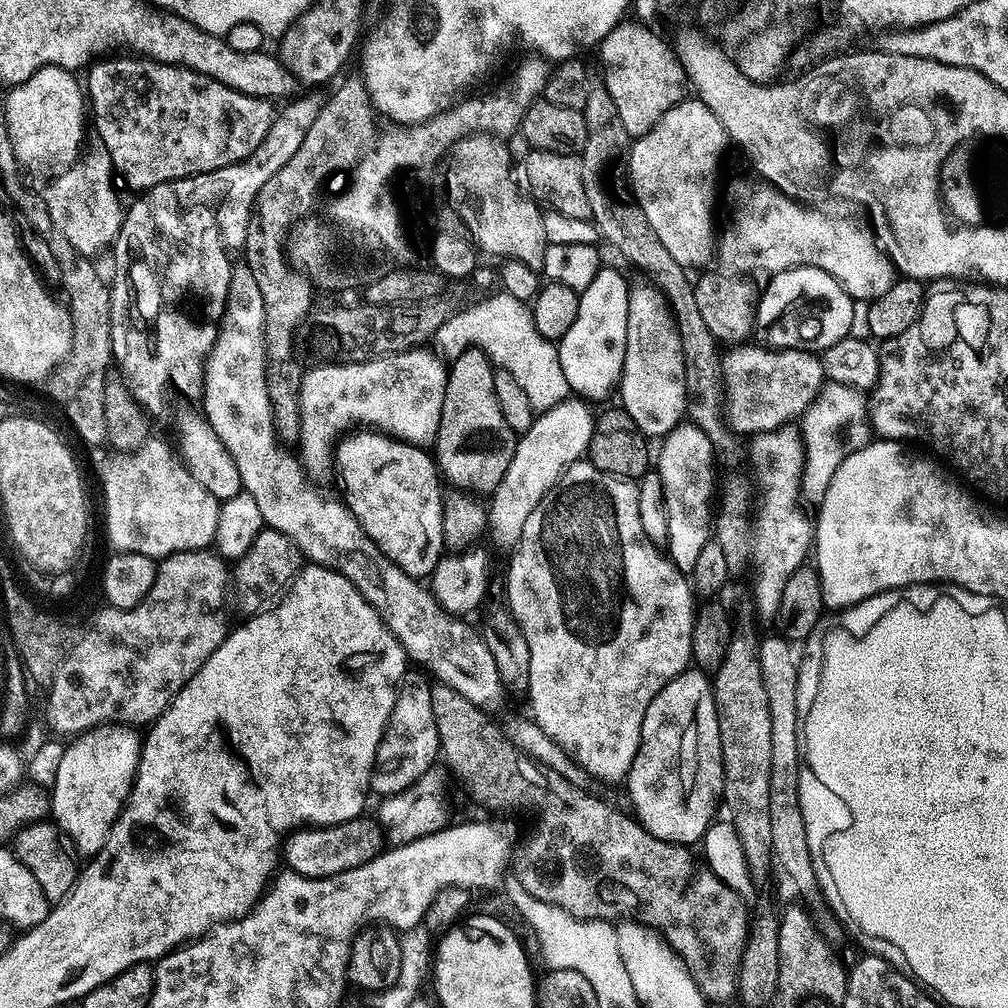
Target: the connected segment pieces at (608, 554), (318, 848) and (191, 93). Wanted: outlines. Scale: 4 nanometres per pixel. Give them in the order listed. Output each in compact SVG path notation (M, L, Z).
M581 458L576 463L564 471L562 478L551 490L546 494L546 498L542 498L542 502L538 502L538 506L534 506L534 514L530 514L530 518L526 518L526 526L522 526L522 538L514 549L512 565L508 568L508 604L507 611L511 612L516 620L516 624L522 630L522 634L526 638L526 646L530 646L530 682L528 683L528 691L526 699L532 707L530 711L531 719L536 721L538 727L541 728L548 736L554 738L554 742L558 742L558 746L562 746L562 750L566 750L566 754L570 756L582 768L588 772L589 777L593 781L601 780L604 784L616 784L627 781L628 771L634 762L634 754L638 754L638 746L642 738L642 718L646 718L646 710L650 707L650 702L654 702L654 698L658 694L658 690L662 690L662 686L666 686L666 682L670 682L678 674L689 671L690 665L693 663L692 658L692 625L694 623L694 611L692 612L692 596L694 597L694 589L686 579L685 573L675 568L668 559L667 555L657 545L650 542L650 538L646 534L646 530L642 530L642 521L638 518L638 490L636 484L631 480L620 480L617 476L606 474L602 470L598 470L594 465L589 464L587 459Z
M357 818L344 824L312 826L307 830L297 830L287 837L288 864L291 871L299 876L310 878L326 878L334 874L342 874L346 870L354 870L354 866L362 866L370 862L385 847L381 825L375 819Z
M100 58L87 69L86 96L90 101L90 116L96 119L95 135L102 138L110 150L112 171L132 188L147 190L162 182L218 170L244 160L266 138L274 119L273 101L259 96L247 96L230 86L222 86L206 74L198 74L177 64L163 64L147 58L108 60Z

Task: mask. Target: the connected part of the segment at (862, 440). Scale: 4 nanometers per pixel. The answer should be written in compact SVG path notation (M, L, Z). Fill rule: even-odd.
M825 383L820 389L820 393L810 402L810 406L805 410L798 427L801 436L804 438L804 479L803 489L815 498L823 498L826 490L830 486L830 478L834 478L834 470L846 462L854 450L864 447L870 440L870 425L868 423L868 402L869 397L861 389L854 386L844 386L842 384Z

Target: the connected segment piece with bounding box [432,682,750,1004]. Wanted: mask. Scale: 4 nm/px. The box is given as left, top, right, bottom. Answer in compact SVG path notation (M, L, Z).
M439 682L433 683L432 686L432 705L434 706L434 722L438 726L438 738L440 739L440 751L442 760L450 769L451 775L456 776L462 783L468 787L468 792L481 804L484 808L489 808L492 812L529 812L536 819L536 825L532 828L532 833L517 846L516 852L510 856L510 872L518 881L522 882L522 886L529 894L534 894L534 898L538 898L542 902L553 904L561 907L562 910L568 911L578 920L606 920L611 922L620 922L625 918L636 921L637 924L647 924L651 928L655 928L668 941L673 949L687 964L692 971L692 976L696 979L696 984L700 987L700 992L704 995L705 1001L716 1004L724 1004L728 999L737 995L737 977L720 976L720 972L724 972L728 967L735 965L741 958L744 946L748 941L748 933L750 931L750 915L748 916L748 908L745 897L739 896L724 880L720 880L712 873L712 869L707 863L698 861L692 857L693 849L691 847L675 844L674 842L666 842L662 838L654 838L654 834L647 832L640 821L633 818L627 811L619 812L616 808L611 808L604 800L599 800L596 796L591 796L591 791L579 788L578 786L570 786L570 782L566 782L566 778L562 778L562 774L558 774L549 768L542 768L535 760L525 756L519 752L504 734L503 727L499 723L495 724L490 717L487 716L485 709L481 705L470 702L466 698L462 698L462 694L458 694L458 690L454 690L450 686Z

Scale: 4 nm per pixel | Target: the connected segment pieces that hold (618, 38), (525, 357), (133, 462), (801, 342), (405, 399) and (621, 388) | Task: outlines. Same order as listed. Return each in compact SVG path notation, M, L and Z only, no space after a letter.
M628 23L616 24L614 30L610 30L610 34L606 34L606 38L600 41L598 51L600 51L600 62L604 66L603 87L618 106L618 116L622 118L622 126L626 126L629 137L635 138L645 136L675 104L686 99L686 77L669 41L667 44L658 33L651 32L648 29L651 27L647 23Z
M503 290L497 292L497 296L481 304L472 304L465 312L453 311L436 332L435 341L444 347L443 355L448 358L467 347L481 348L489 360L510 373L522 390L526 390L533 413L546 412L570 396L566 374L562 374L562 362L558 362L556 344L538 332L531 307L525 301Z
M149 438L133 452L126 452L116 457L118 458L113 464L108 464L104 468L104 512L102 511L102 520L106 525L106 530L108 526L108 540L113 544L113 549L116 552L133 552L143 556L163 558L175 552L198 552L207 549L215 541L221 501L217 500L214 494L210 494L210 490L206 490L206 486L202 486L202 482L198 482L198 478L194 478L194 474L190 474L190 470L184 465L184 461L174 451L173 445L171 448L164 440Z
M798 266L775 273L770 280L772 281L766 288L763 287L759 295L755 322L755 331L758 334L760 332L761 338L759 339L767 347L797 348L803 352L819 354L824 349L834 346L834 342L845 340L853 331L852 323L856 320L857 305L850 293L833 276L826 274L826 270L818 270L814 266Z
M421 346L408 352L393 352L379 360L367 360L365 364L337 364L324 362L303 373L300 378L300 438L298 459L309 477L324 476L334 468L334 449L345 434L353 430L375 430L404 440L408 444L428 446L435 441L438 422L442 418L442 402L446 394L448 368L439 355L427 352Z
M640 284L628 294L628 317L626 318L626 358L622 366L618 385L619 403L626 414L634 418L638 430L646 438L663 438L670 430L677 428L685 419L688 411L688 391L686 390L686 366L680 331L676 328L669 297L659 287L652 284Z

